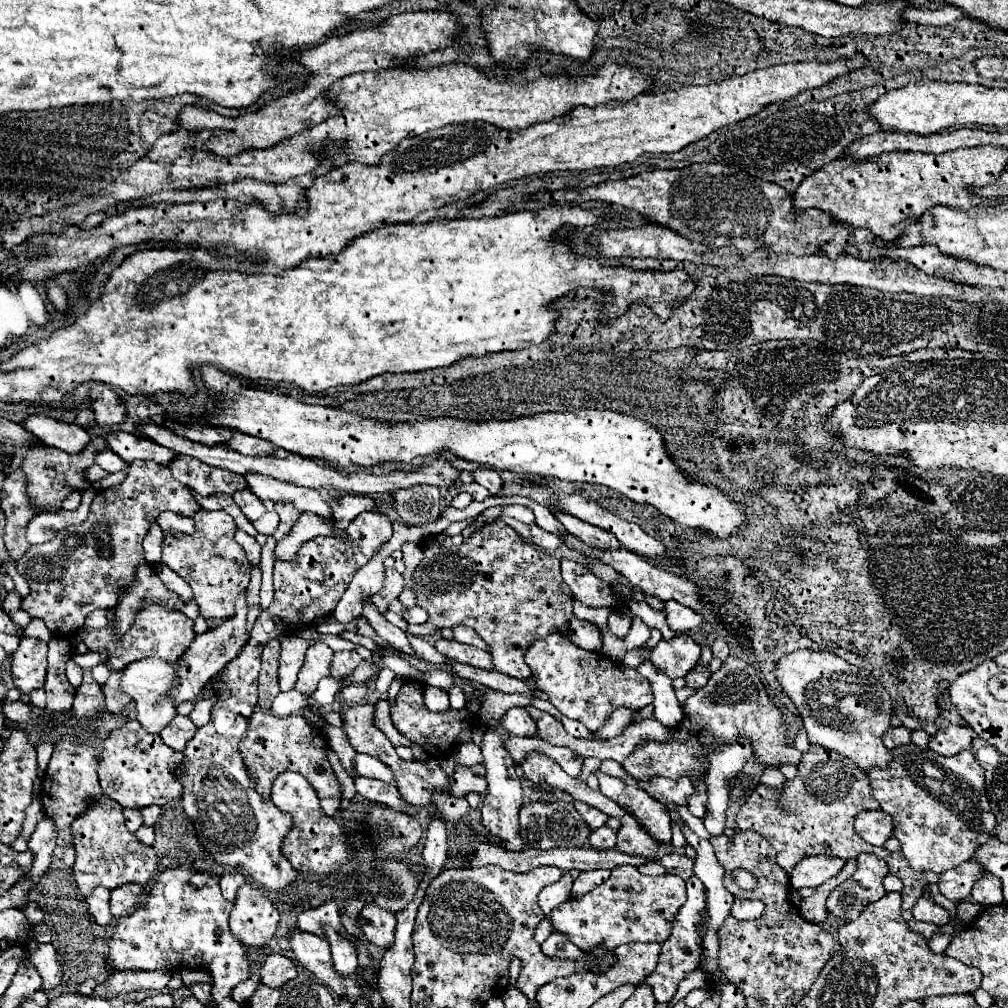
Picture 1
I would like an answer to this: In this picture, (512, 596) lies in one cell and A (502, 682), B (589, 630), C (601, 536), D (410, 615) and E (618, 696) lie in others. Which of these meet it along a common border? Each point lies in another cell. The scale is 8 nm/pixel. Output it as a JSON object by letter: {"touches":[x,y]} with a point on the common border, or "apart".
{"A":{"touches":[508,674]},"B":{"touches":[567,627]},"C":"apart","D":{"touches":[427,614]},"E":{"touches":[531,643]}}

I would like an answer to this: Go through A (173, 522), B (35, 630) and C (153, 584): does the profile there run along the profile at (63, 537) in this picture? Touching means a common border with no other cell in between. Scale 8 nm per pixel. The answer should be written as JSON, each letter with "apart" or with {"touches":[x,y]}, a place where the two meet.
{"A":{"touches":[165,511]},"B":{"touches":[44,623]},"C":{"touches":[133,577]}}

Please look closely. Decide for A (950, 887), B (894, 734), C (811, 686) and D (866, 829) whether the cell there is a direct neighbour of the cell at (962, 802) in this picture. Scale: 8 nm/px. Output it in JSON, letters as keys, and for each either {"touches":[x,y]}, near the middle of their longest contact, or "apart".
{"A":{"touches":[957,865]},"B":{"touches":[899,745]},"C":{"touches":[882,767]},"D":{"touches":[891,818]}}

